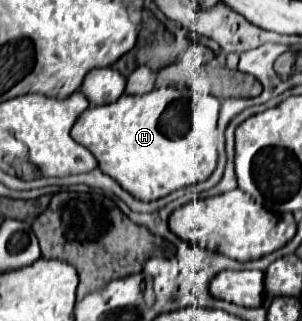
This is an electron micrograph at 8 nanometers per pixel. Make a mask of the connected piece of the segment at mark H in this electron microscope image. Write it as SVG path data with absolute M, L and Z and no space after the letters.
M166 87L166 89L154 89L146 95L122 95L118 101L110 103L110 105L100 105L100 107L88 107L74 123L70 135L76 143L84 145L98 161L98 169L104 169L104 173L108 173L114 181L120 181L120 187L128 189L128 193L132 193L136 199L140 201L156 201L176 189L182 187L190 187L196 185L200 181L204 181L206 177L212 175L214 167L216 167L216 159L218 159L218 151L214 145L214 131L216 131L216 121L218 121L218 111L220 111L220 101L212 95L198 95L192 89L174 89L174 87Z

